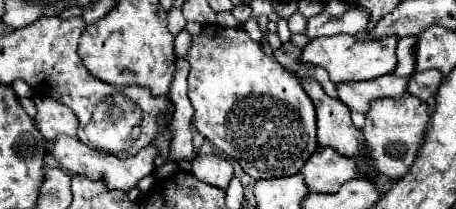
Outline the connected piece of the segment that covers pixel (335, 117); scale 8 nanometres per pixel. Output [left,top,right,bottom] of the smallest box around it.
[299,78,375,178]

